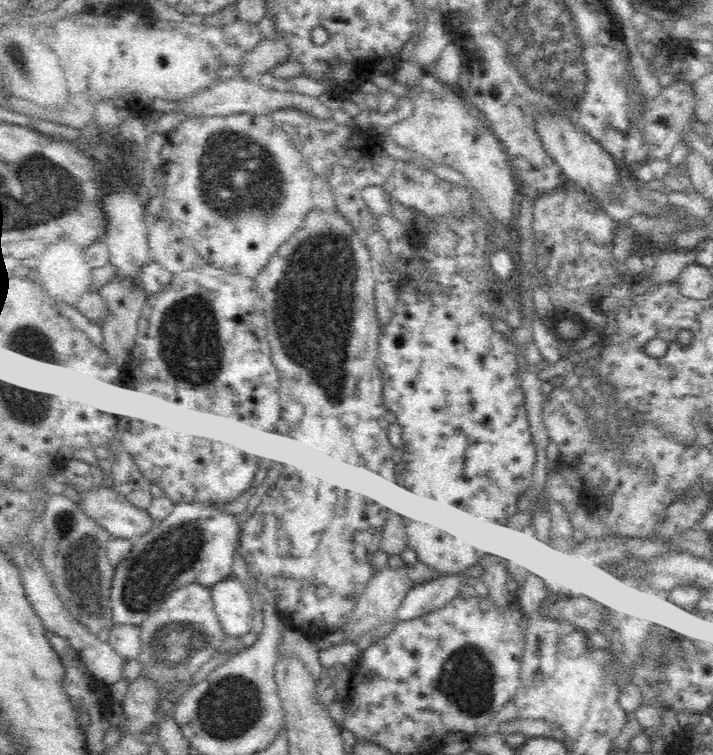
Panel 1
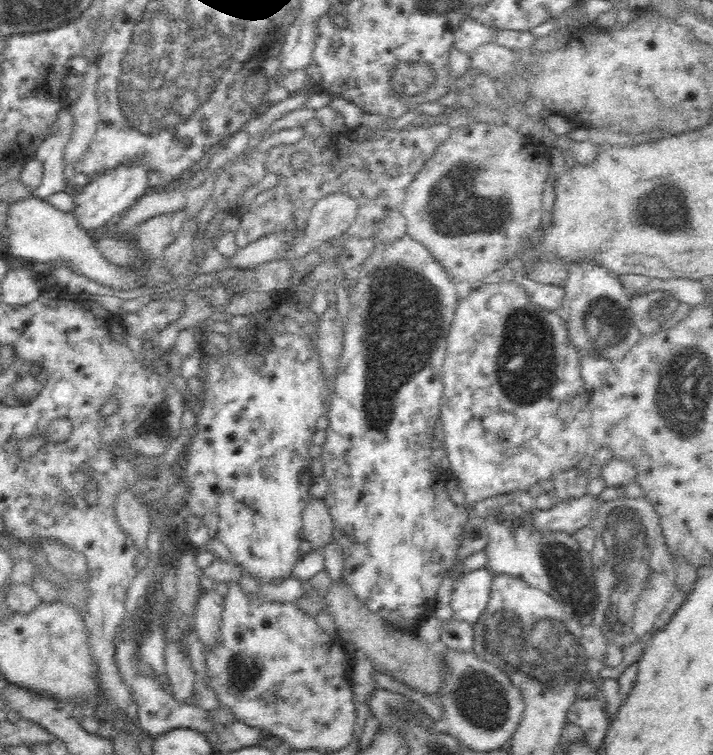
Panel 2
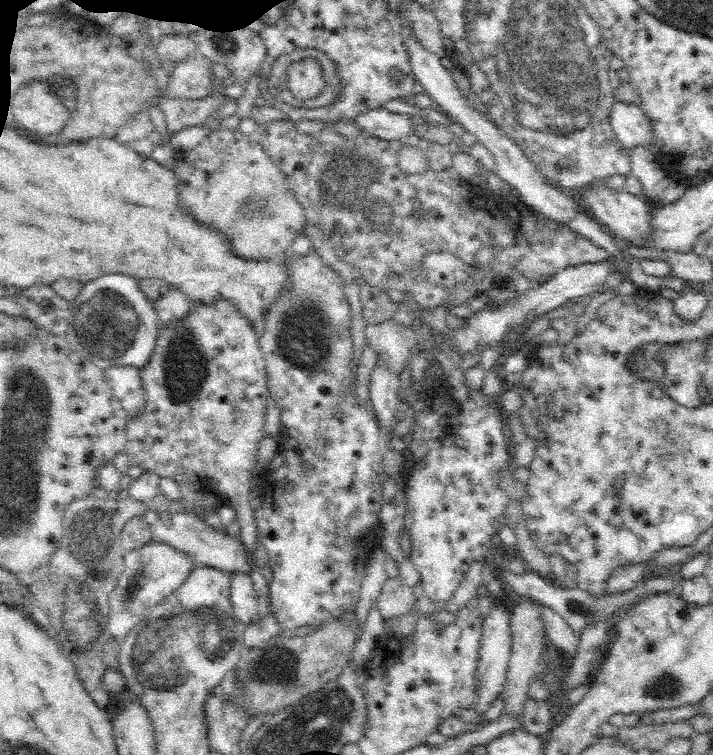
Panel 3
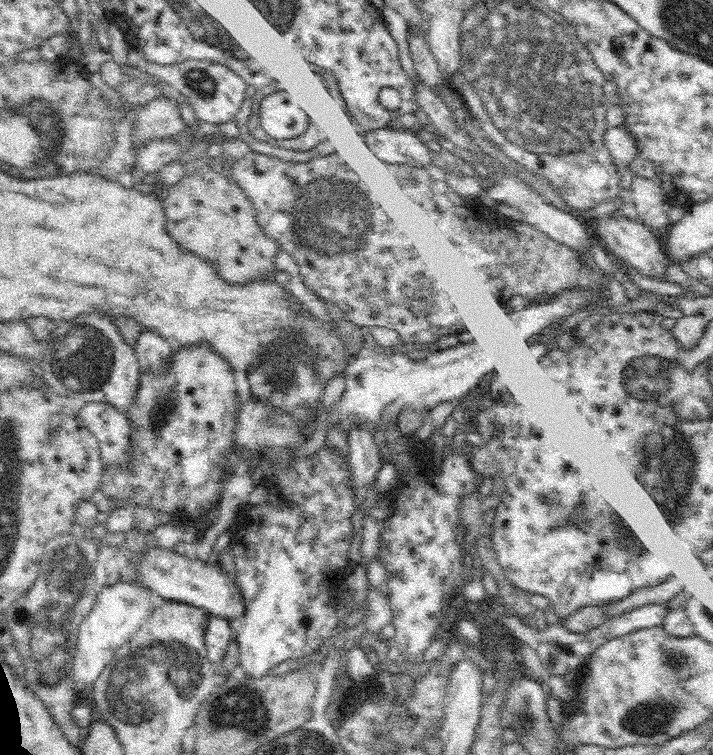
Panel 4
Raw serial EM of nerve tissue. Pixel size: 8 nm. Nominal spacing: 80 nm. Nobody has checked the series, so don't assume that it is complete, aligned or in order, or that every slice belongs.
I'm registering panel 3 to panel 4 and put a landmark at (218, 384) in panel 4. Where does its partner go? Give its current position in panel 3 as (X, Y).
(238, 352)

